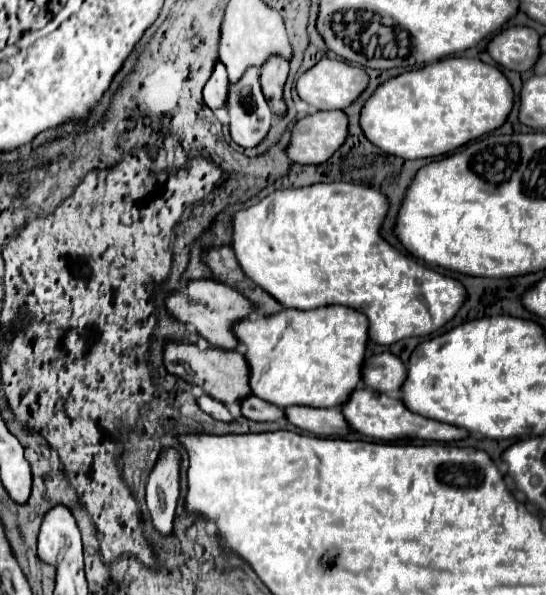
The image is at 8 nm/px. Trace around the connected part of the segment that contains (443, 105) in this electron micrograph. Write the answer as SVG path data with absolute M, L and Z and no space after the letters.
M448 57L382 83L376 89L376 93L366 101L360 123L366 137L382 151L398 155L402 159L430 159L448 155L458 147L462 147L464 143L502 127L512 107L514 107L514 89L498 67L482 63L480 59Z

